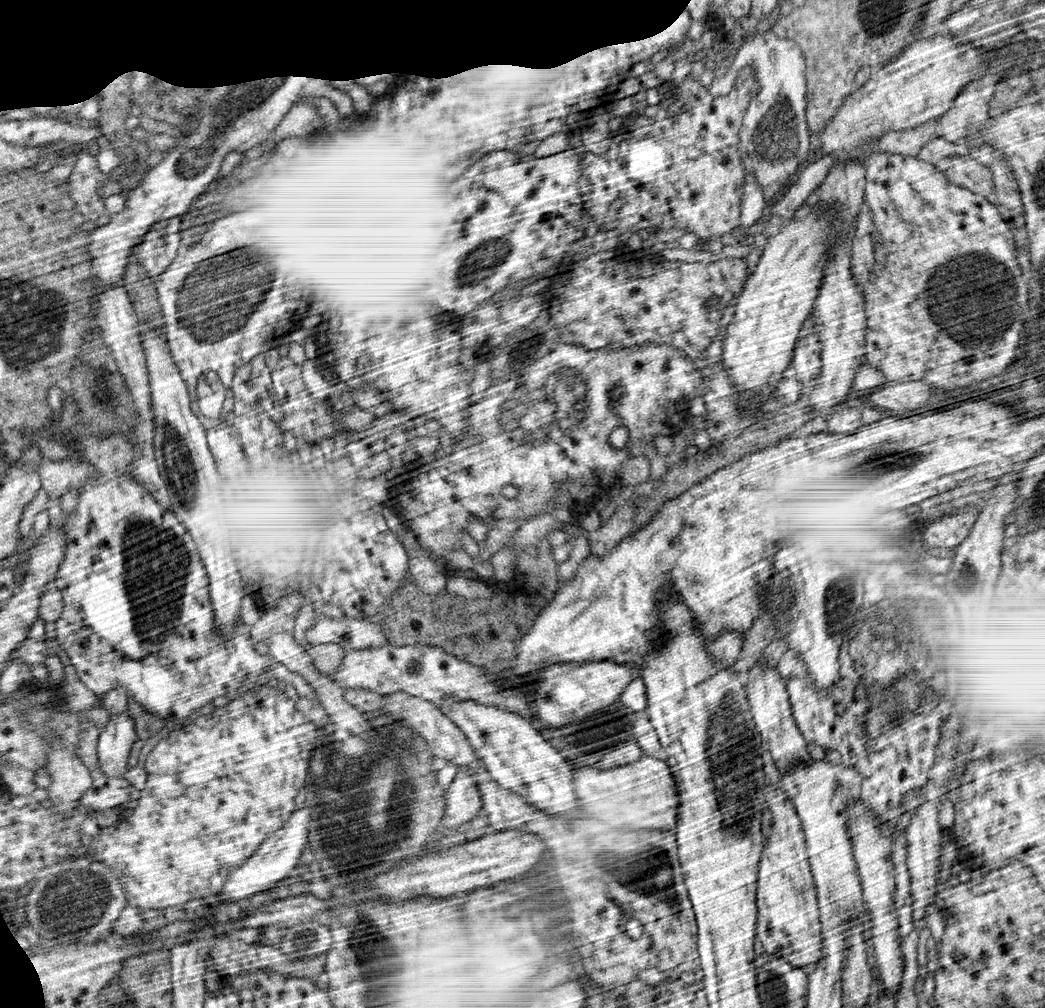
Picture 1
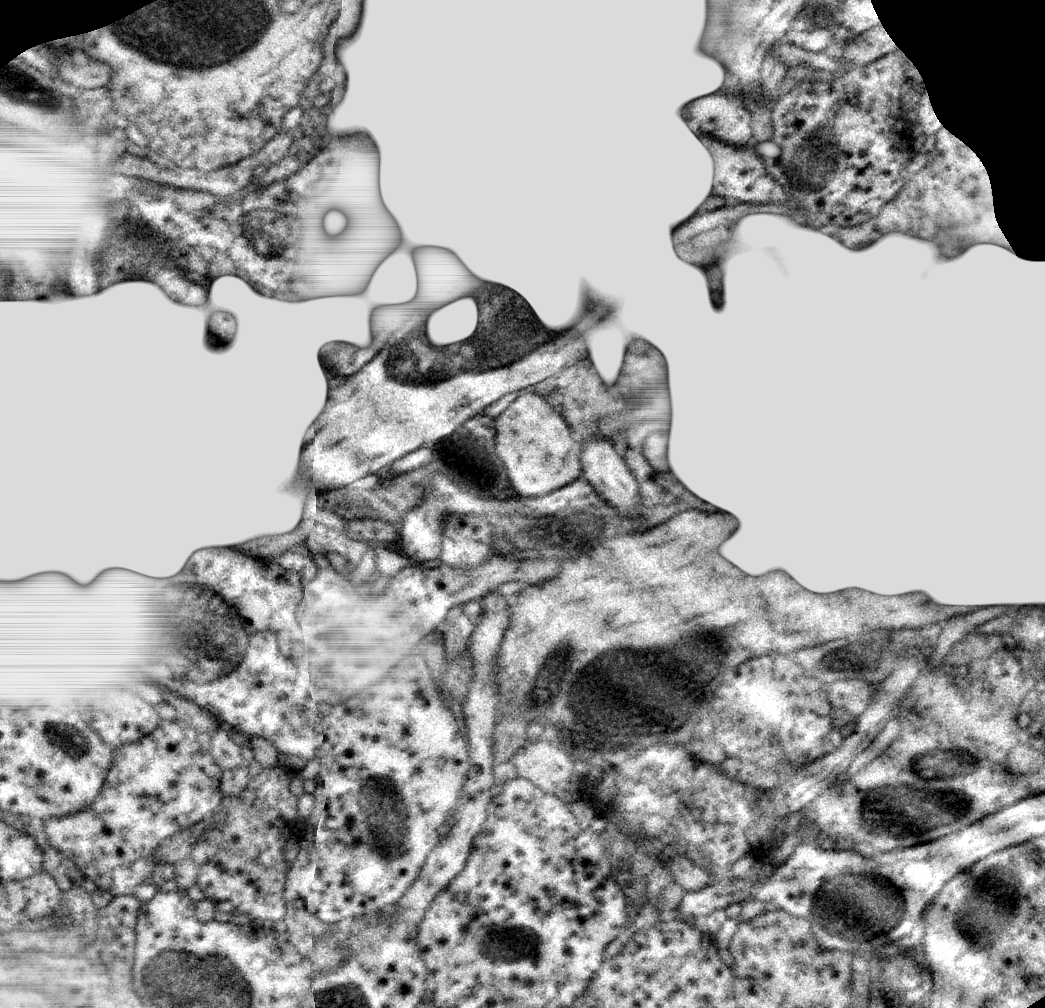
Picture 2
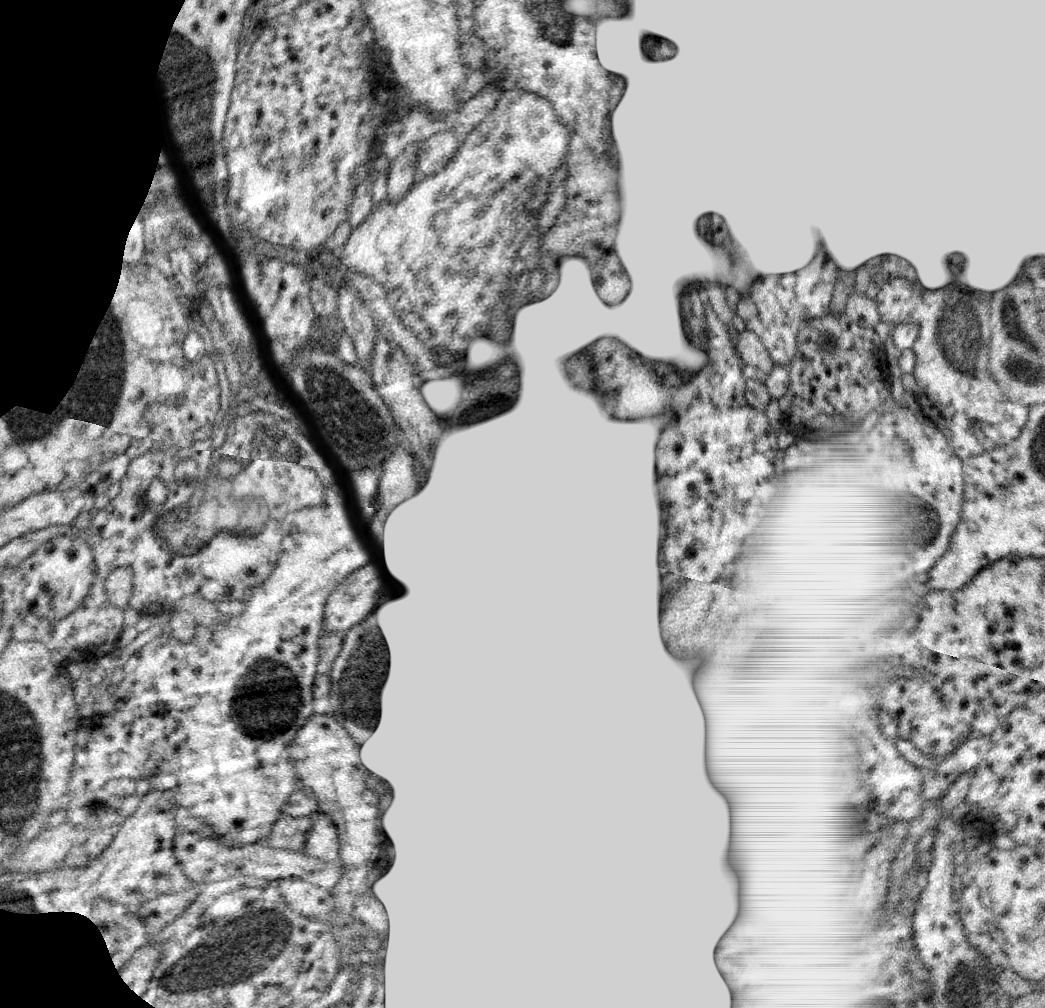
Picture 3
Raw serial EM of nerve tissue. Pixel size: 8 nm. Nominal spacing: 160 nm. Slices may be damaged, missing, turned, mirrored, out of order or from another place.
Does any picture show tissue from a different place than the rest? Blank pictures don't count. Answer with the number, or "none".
none

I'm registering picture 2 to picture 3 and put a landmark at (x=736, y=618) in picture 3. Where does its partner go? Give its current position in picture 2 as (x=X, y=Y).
(x=479, y=688)

